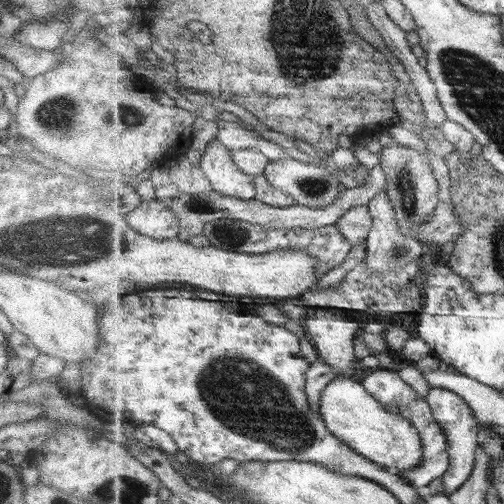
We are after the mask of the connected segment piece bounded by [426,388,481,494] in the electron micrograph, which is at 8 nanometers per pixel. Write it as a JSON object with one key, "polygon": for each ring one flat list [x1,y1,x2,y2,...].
{"polygon":[[431,388,426,401,430,404,433,414,441,425,447,441,449,441,449,458,451,464,448,471,442,476,442,484,445,488,444,494,458,491,474,471,476,461,475,452,480,448,481,436,479,432,480,422,475,418,475,413,471,410,470,404,461,398,460,394,455,394,451,390,444,388]]}

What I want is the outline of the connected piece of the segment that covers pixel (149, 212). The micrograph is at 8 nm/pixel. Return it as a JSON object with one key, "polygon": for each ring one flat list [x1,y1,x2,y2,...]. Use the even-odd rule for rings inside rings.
{"polygon":[[156,198,144,200,135,210,125,215,133,230,155,240,169,240,180,234,180,217,168,204]]}

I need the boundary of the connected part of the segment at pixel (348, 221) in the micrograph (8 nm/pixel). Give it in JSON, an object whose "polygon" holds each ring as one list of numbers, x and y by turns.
{"polygon":[[356,206,348,210,337,222,339,230,353,245,363,244,374,225,373,215,368,206]]}

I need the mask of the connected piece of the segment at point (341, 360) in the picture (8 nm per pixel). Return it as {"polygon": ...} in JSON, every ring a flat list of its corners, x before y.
{"polygon":[[314,307,309,312,309,319,303,322,308,333,309,342,317,350,319,359,332,369,335,378,351,378,357,370,353,340,358,336,361,324,353,320,347,320,345,316,343,310]]}

